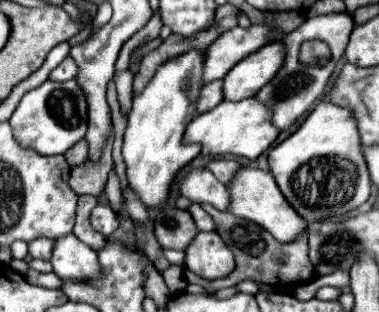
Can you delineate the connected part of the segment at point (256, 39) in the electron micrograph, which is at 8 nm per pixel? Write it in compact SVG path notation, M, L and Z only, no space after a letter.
M251 26L251 28L233 28L223 32L217 40L213 40L203 50L203 76L201 84L211 80L221 80L239 60L261 48L271 40L279 40L281 34L267 26Z

